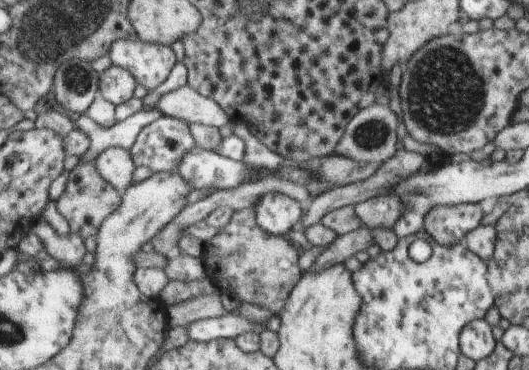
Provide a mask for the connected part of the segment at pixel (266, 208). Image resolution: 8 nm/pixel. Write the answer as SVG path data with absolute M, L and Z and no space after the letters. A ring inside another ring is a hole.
M279 192L264 193L256 203L255 210L261 229L278 236L287 235L301 215L296 198Z

